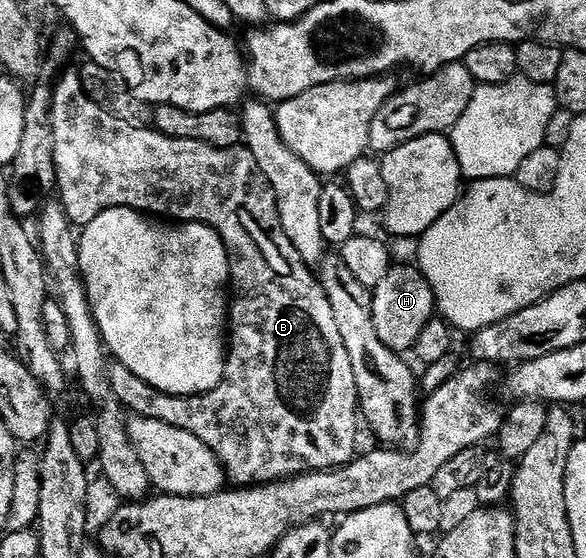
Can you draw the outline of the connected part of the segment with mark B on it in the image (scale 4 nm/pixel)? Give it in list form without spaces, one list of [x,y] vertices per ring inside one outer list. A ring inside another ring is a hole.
[[[73,69],[67,71],[59,79],[59,88],[54,88],[51,97],[51,128],[53,129],[53,161],[55,162],[55,177],[57,187],[63,196],[61,202],[68,215],[90,217],[100,215],[109,209],[130,207],[132,211],[146,213],[151,217],[166,217],[180,223],[204,223],[212,227],[221,237],[231,262],[231,282],[229,284],[229,350],[227,353],[227,369],[223,372],[223,382],[218,383],[212,391],[204,395],[167,395],[153,385],[141,381],[137,373],[125,369],[125,365],[112,362],[107,368],[109,383],[119,402],[132,416],[155,416],[169,425],[180,427],[199,437],[201,441],[219,458],[220,465],[226,471],[226,478],[236,488],[244,489],[264,483],[278,483],[281,479],[291,479],[294,475],[306,475],[309,471],[329,471],[344,467],[356,458],[355,438],[361,427],[361,412],[359,409],[359,394],[357,381],[353,377],[353,361],[349,361],[349,349],[345,349],[345,341],[341,341],[341,333],[337,329],[337,320],[333,318],[333,305],[329,305],[329,297],[325,297],[325,289],[317,278],[316,272],[302,259],[301,253],[293,247],[293,242],[286,236],[281,225],[281,217],[277,209],[277,201],[265,173],[257,165],[253,153],[246,146],[240,145],[229,149],[217,149],[213,145],[205,145],[201,141],[181,141],[173,137],[165,137],[160,131],[148,127],[137,127],[134,122],[127,122],[118,114],[110,115],[106,106],[97,104],[88,95],[82,85],[80,72]]]

